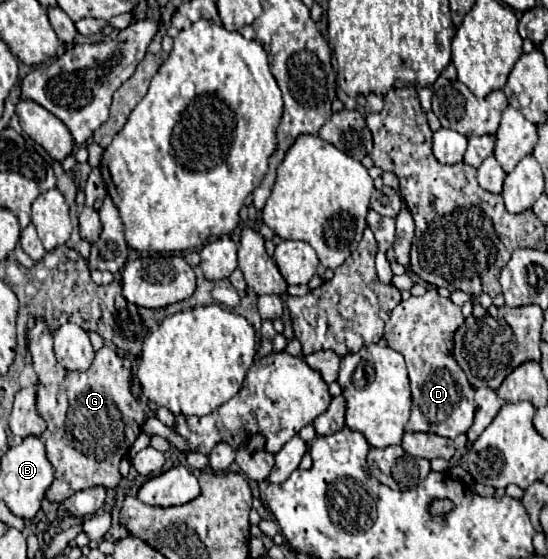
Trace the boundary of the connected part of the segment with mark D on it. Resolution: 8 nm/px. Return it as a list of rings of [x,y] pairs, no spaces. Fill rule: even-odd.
[[[434,288],[428,290],[424,296],[408,300],[402,300],[390,314],[386,322],[386,342],[390,348],[400,352],[406,358],[408,374],[410,374],[410,386],[412,386],[412,414],[406,424],[406,432],[432,432],[444,438],[454,440],[458,434],[464,434],[474,420],[474,388],[468,384],[466,374],[452,358],[452,346],[454,346],[454,332],[464,324],[464,316],[460,312],[460,306],[456,306],[450,298],[442,298]]]

